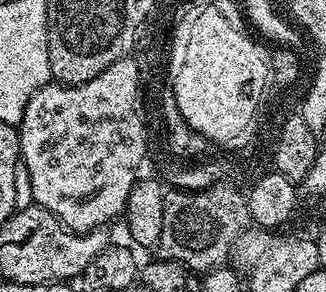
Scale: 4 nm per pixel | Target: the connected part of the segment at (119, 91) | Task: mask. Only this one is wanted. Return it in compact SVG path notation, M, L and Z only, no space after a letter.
M123 59L112 63L109 72L103 77L89 80L88 83L80 83L76 86L61 85L59 83L48 83L36 91L36 95L28 101L28 107L24 109L22 124L19 132L19 147L21 149L20 159L28 167L28 174L32 185L33 204L44 207L52 215L56 215L62 222L72 230L73 233L90 233L93 229L101 229L109 226L109 221L114 216L121 214L126 207L126 200L133 190L135 182L139 180L140 170L143 168L143 159L139 153L141 150L141 130L138 118L134 114L134 67Z

